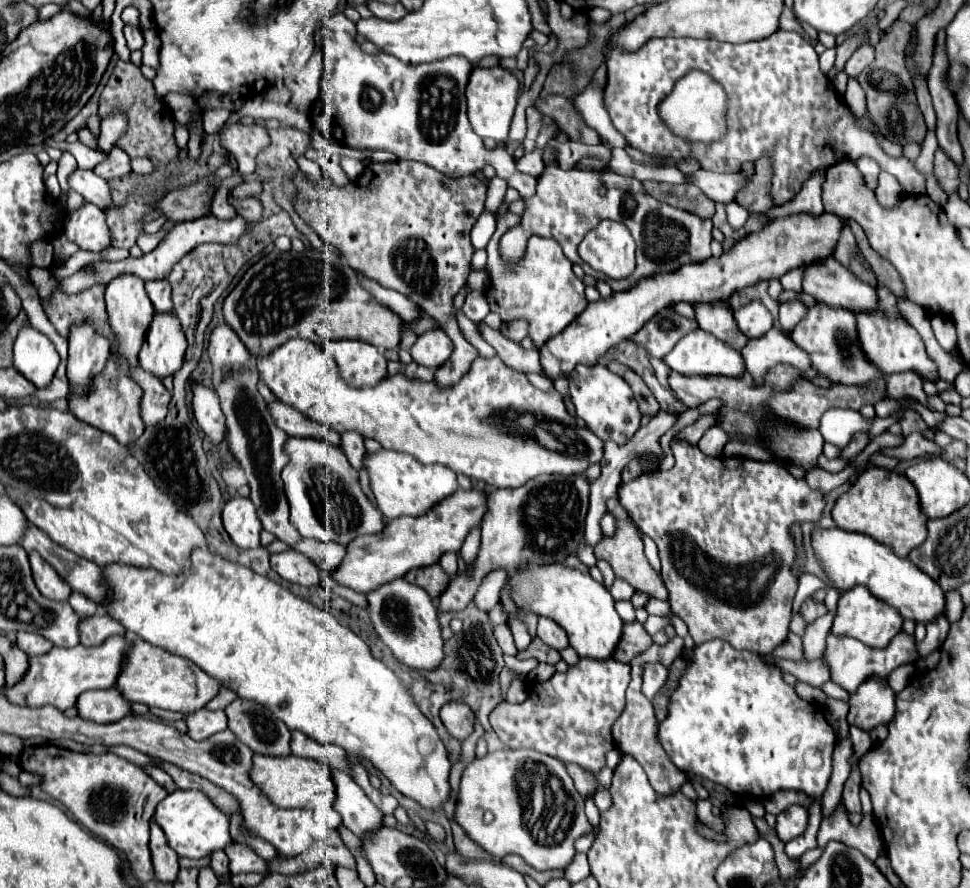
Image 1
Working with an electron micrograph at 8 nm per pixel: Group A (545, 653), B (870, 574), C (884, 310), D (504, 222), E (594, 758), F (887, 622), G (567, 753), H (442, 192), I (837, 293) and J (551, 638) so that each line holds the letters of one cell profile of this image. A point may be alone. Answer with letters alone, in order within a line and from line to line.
A
B
C
D
E G
F
H
I
J

